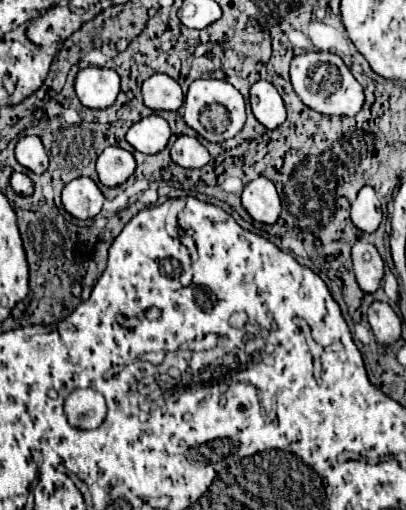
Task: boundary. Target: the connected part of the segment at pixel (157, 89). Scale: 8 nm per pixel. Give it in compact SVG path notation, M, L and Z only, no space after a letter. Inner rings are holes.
M161 72L143 82L141 94L145 106L151 110L179 110L183 104L183 90L179 82Z

